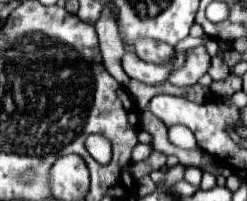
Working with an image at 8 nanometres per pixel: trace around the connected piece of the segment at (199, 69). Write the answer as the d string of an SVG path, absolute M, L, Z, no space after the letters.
M196 46L192 50L188 50L188 58L186 58L186 64L182 70L174 70L170 74L170 82L174 86L194 86L198 84L198 80L208 72L210 68L210 56L206 52L204 46Z

